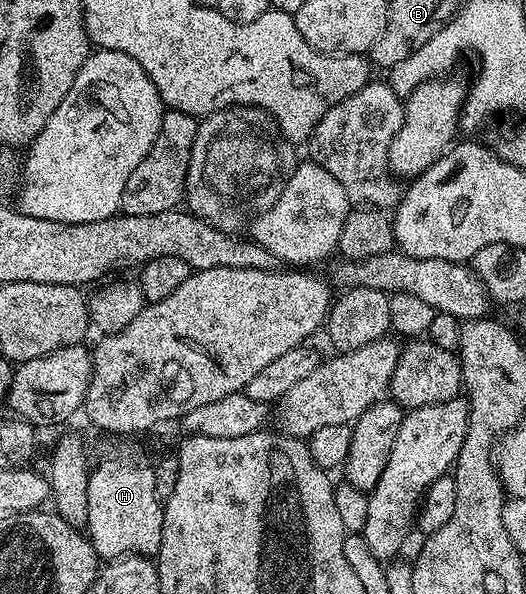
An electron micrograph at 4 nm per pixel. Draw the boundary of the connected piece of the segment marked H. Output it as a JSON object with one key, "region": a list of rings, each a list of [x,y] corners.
{"region":[[[109,456],[92,465],[87,482],[87,539],[93,543],[102,561],[112,562],[119,556],[156,557],[163,534],[163,502],[155,494],[154,465],[141,456]]]}

